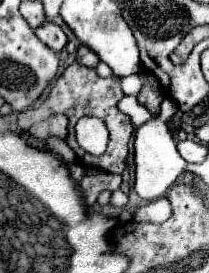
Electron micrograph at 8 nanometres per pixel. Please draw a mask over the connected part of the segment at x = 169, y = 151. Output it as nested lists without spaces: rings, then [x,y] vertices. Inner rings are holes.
[[[169,96],[164,97],[161,108],[162,111],[158,117],[144,122],[135,132],[135,185],[140,185],[140,198],[146,202],[152,202],[156,198],[166,196],[166,192],[178,180],[178,176],[188,170],[188,162],[178,154],[176,144],[174,144],[172,134],[170,134],[167,126],[167,121],[172,118],[178,108]]]

